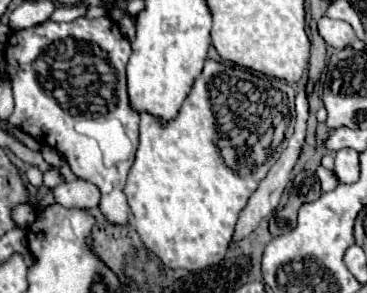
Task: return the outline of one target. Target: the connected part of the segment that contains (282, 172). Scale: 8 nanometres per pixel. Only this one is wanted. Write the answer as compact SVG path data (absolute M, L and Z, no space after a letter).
M300 91L300 93L296 95L296 131L294 131L294 135L290 137L288 147L284 149L284 153L280 155L280 159L272 165L270 173L262 179L262 183L258 185L258 189L252 193L252 197L250 197L248 205L240 211L240 217L238 217L236 227L234 227L234 233L232 233L232 243L240 243L242 239L246 239L246 237L248 237L248 235L250 235L250 233L260 225L260 221L262 221L266 215L270 215L270 213L274 211L274 207L278 205L278 201L280 201L280 197L282 197L282 193L284 193L284 189L286 189L286 185L288 185L288 181L290 181L292 167L296 165L298 155L300 155L302 147L304 147L306 121L308 121L308 99L306 99L306 93L304 93L304 91Z

